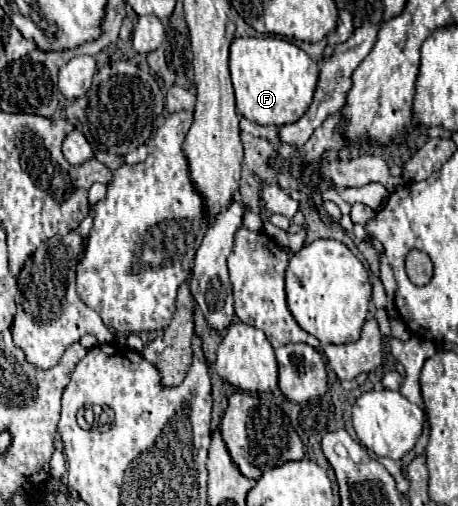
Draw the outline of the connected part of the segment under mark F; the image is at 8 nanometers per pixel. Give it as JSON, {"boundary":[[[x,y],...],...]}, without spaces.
{"boundary":[[[238,37],[230,47],[230,73],[236,93],[236,109],[252,123],[258,125],[286,125],[298,121],[308,105],[318,81],[318,65],[296,45],[278,37]]]}

